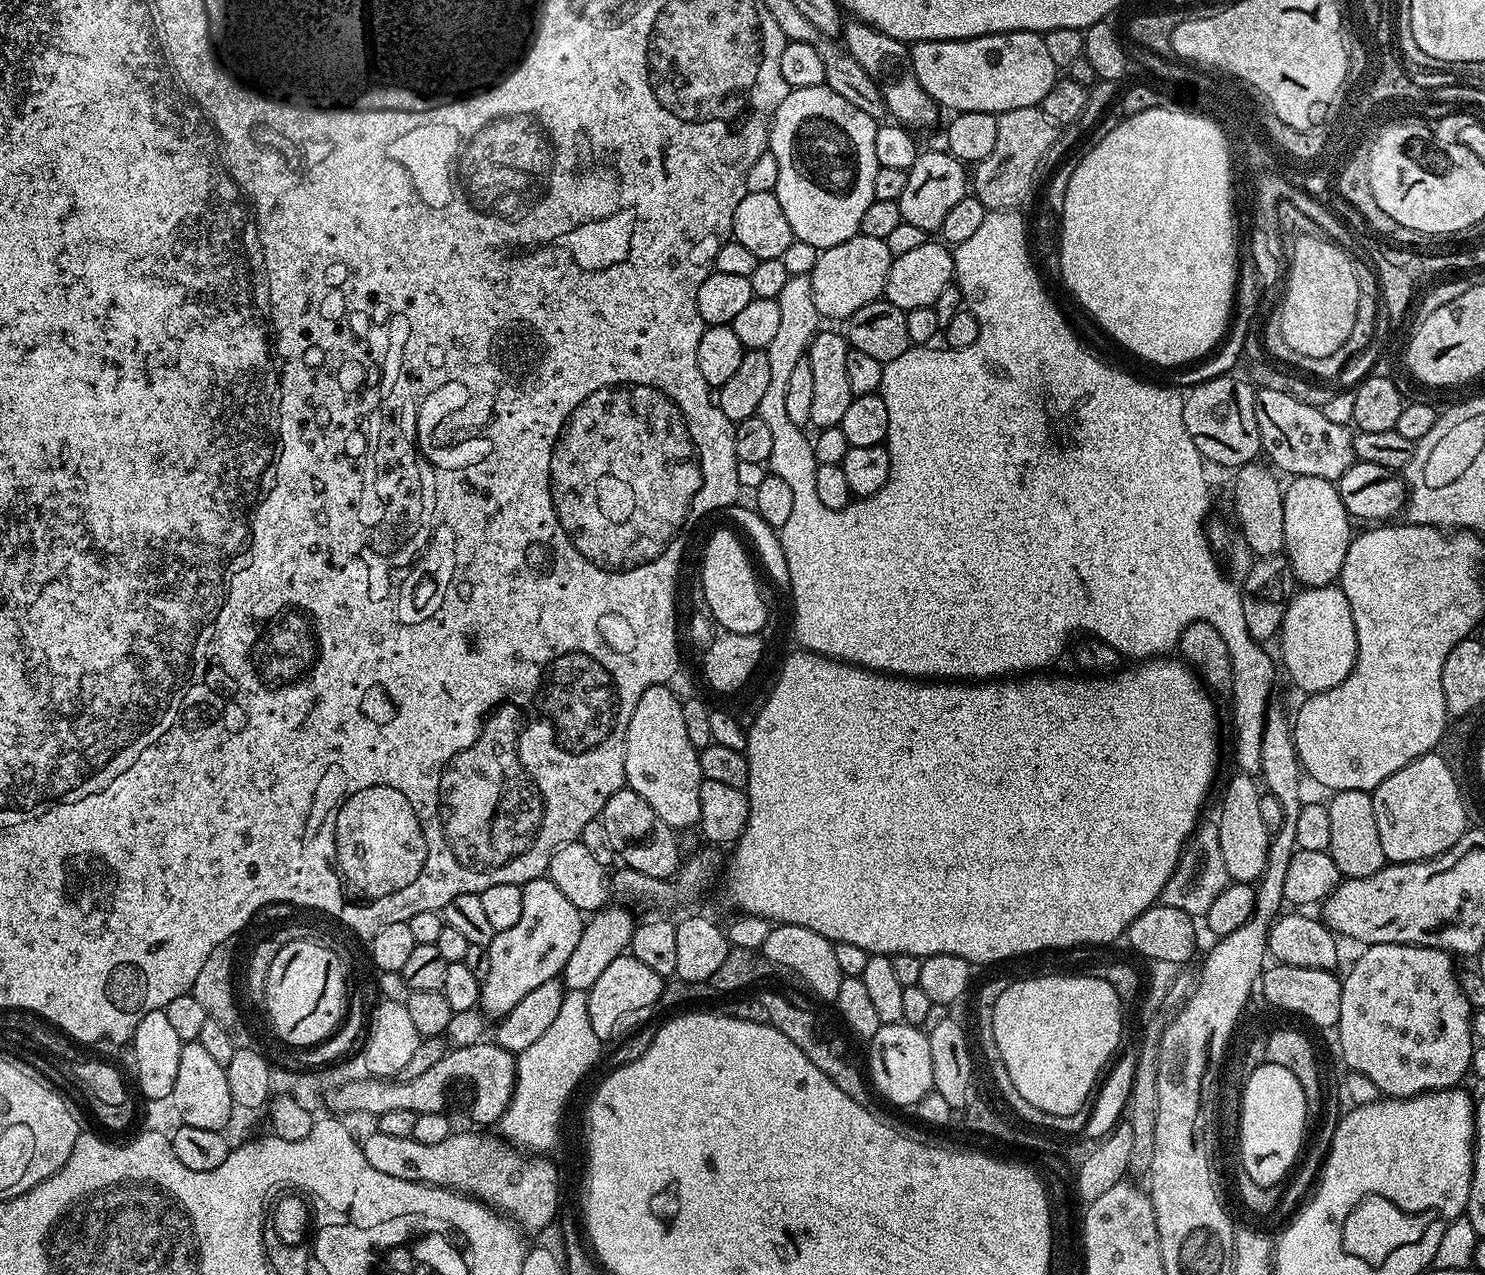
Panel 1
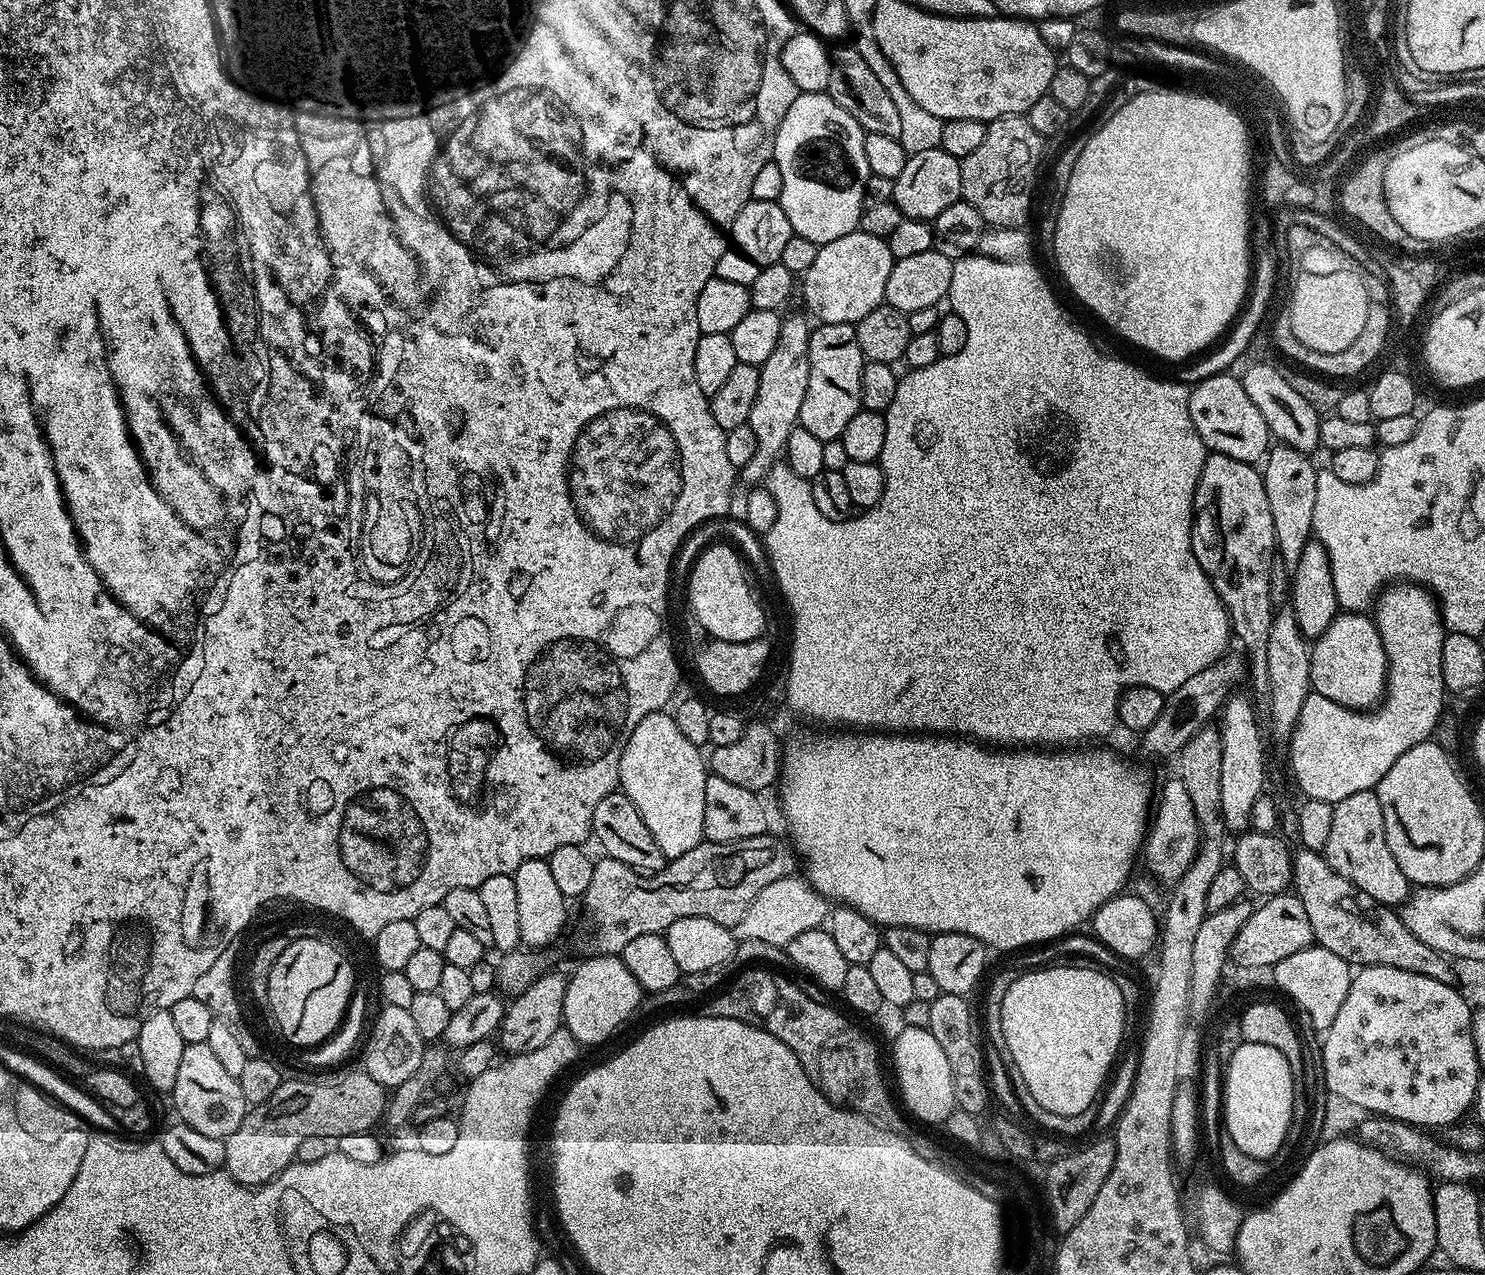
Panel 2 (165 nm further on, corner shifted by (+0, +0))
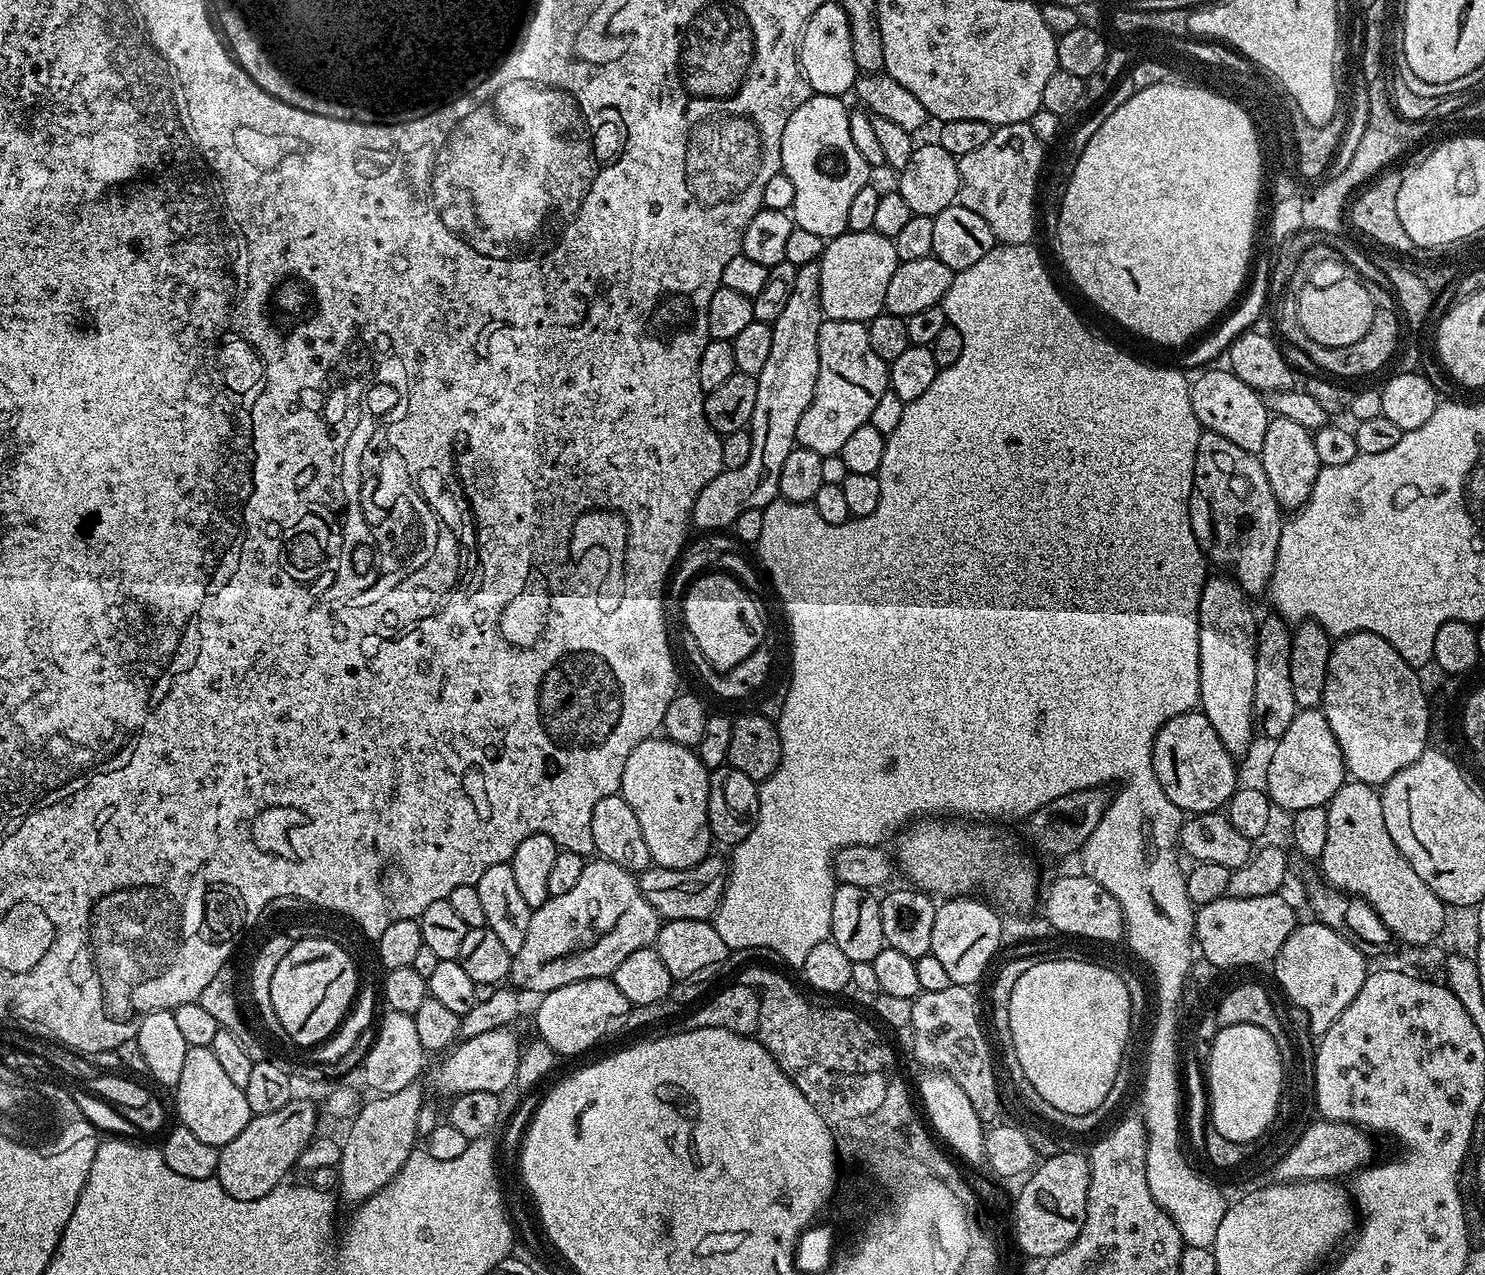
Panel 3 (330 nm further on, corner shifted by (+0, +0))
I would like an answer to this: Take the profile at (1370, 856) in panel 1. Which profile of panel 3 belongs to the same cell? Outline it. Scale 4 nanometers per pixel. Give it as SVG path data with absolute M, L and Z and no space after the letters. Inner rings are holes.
M1349 779L1332 795L1326 807L1326 847L1318 861L1324 875L1321 877L1340 892L1366 901L1397 941L1431 945L1443 928L1446 905L1414 874L1414 866L1394 846L1390 830L1386 830L1386 818L1382 818L1379 791L1361 780Z

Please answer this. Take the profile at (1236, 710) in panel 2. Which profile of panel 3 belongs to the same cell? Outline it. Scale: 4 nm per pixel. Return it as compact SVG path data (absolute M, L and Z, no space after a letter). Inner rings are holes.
M1227 574L1209 575L1202 586L1198 602L1198 662L1200 663L1200 703L1199 711L1210 718L1210 726L1218 730L1222 746L1233 758L1244 756L1254 737L1252 703L1254 702L1254 658L1256 657L1256 630L1258 616L1252 613L1250 597L1243 592L1236 580Z

